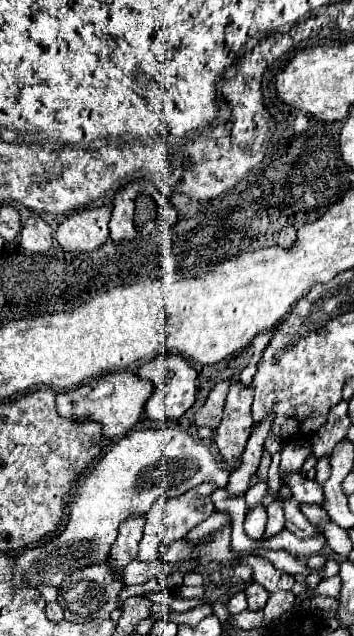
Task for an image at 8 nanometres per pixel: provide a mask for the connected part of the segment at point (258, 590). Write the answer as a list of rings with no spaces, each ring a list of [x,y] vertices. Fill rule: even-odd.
[[[253,582],[247,590],[245,590],[245,596],[247,596],[247,602],[249,602],[249,610],[263,610],[267,600],[269,600],[269,592],[265,592],[265,588],[257,582]]]

